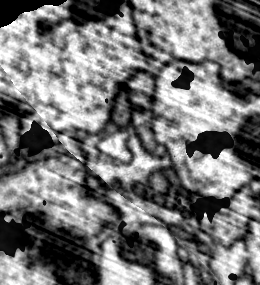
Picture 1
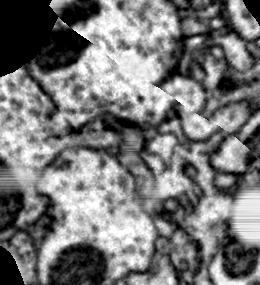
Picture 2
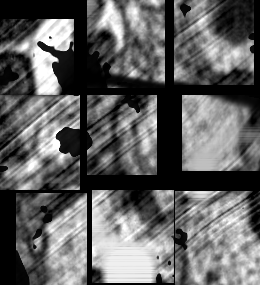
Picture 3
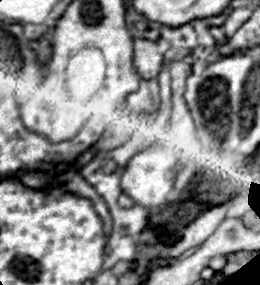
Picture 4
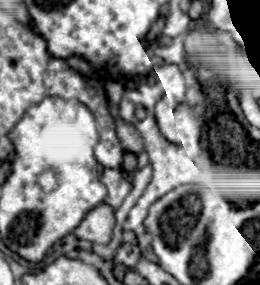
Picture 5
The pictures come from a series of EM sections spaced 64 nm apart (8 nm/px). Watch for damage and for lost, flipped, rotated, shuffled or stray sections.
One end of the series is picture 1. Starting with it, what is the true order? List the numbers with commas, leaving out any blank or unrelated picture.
1, 2, 3, 5, 4

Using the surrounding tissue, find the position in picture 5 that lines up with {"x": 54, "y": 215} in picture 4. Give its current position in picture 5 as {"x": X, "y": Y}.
{"x": 117, "y": 39}

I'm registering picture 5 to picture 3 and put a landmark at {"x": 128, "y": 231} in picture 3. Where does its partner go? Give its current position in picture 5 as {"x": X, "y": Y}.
{"x": 94, "y": 45}

